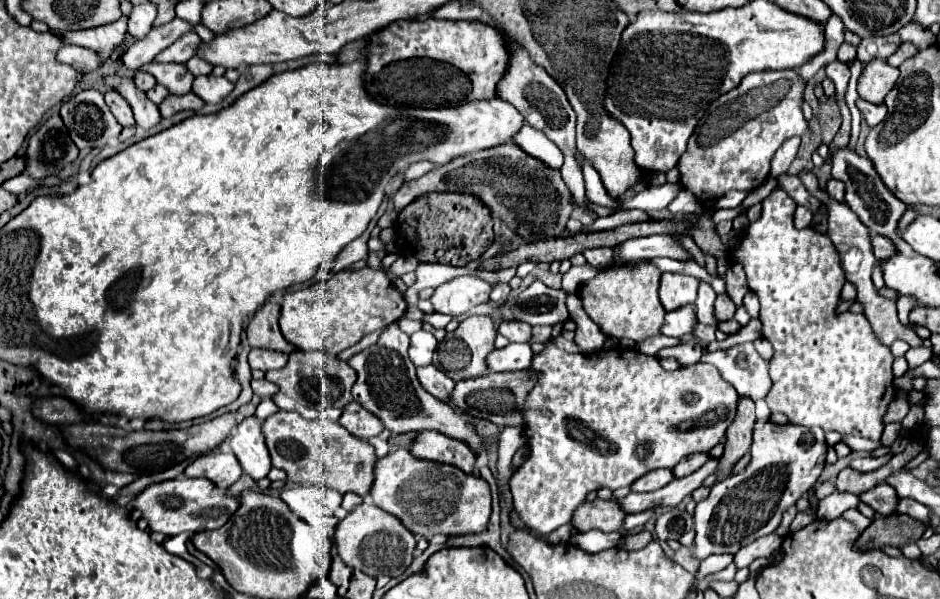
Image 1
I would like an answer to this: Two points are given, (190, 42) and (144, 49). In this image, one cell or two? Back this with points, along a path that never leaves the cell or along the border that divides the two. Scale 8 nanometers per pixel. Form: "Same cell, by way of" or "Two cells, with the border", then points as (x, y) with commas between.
Two cells, with the border (152, 63), (159, 52), (172, 46), (179, 38), (185, 37), (194, 31)

